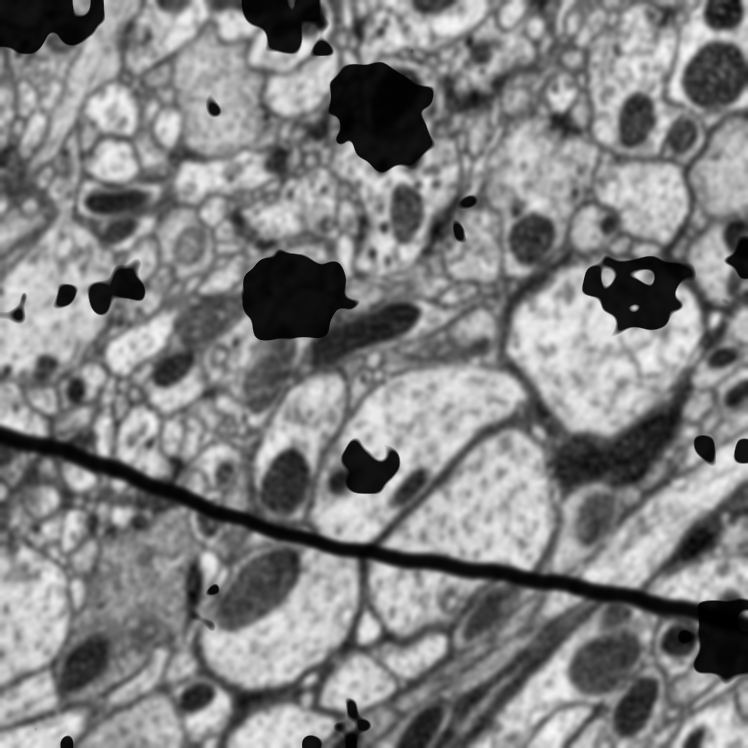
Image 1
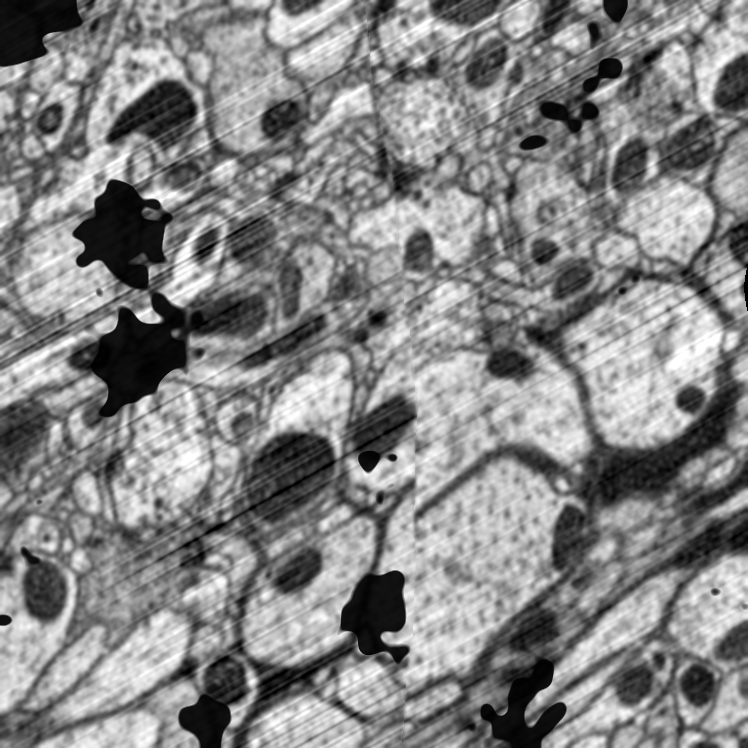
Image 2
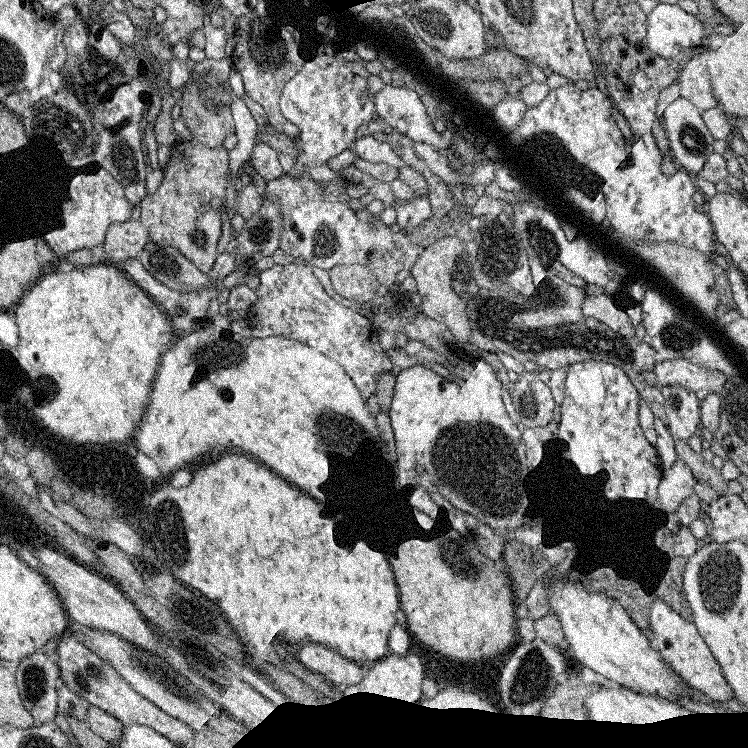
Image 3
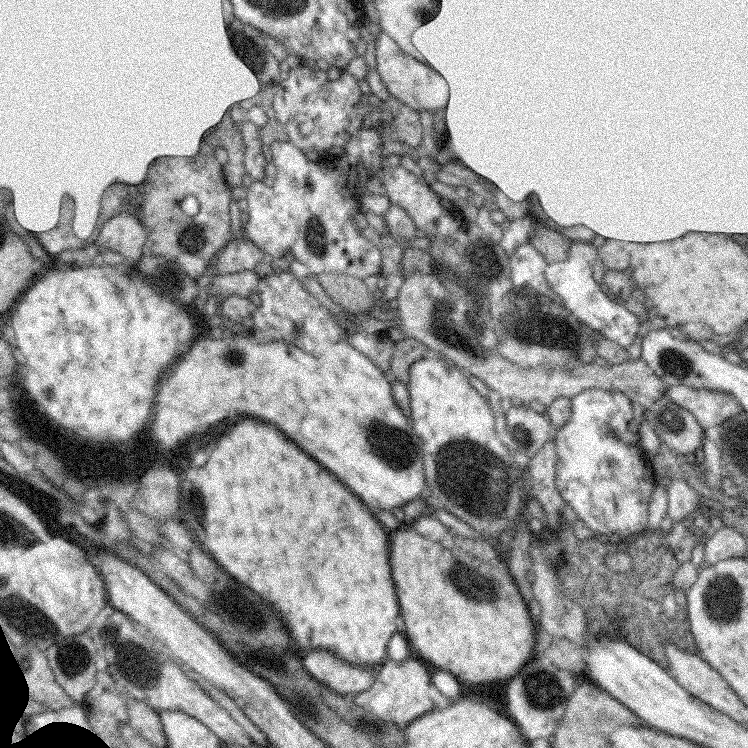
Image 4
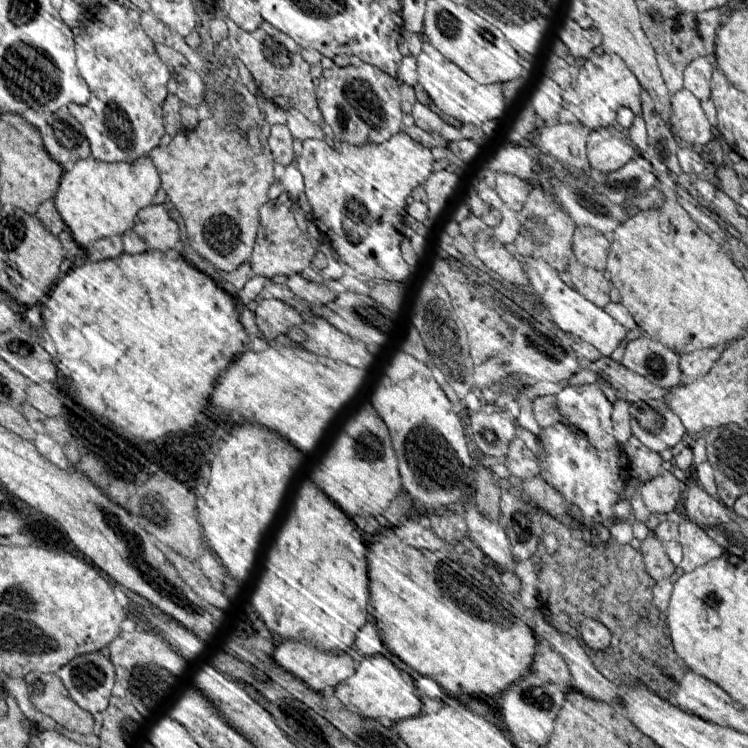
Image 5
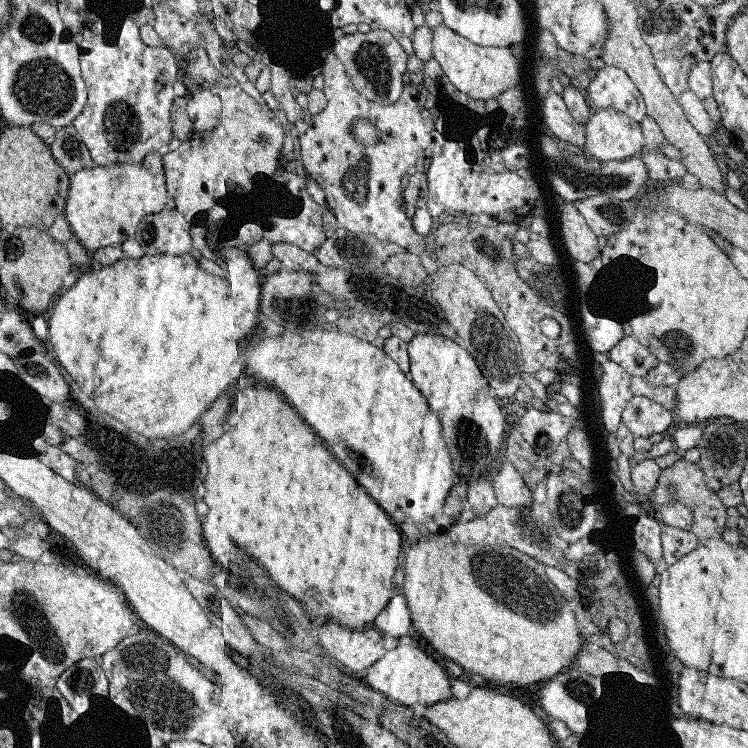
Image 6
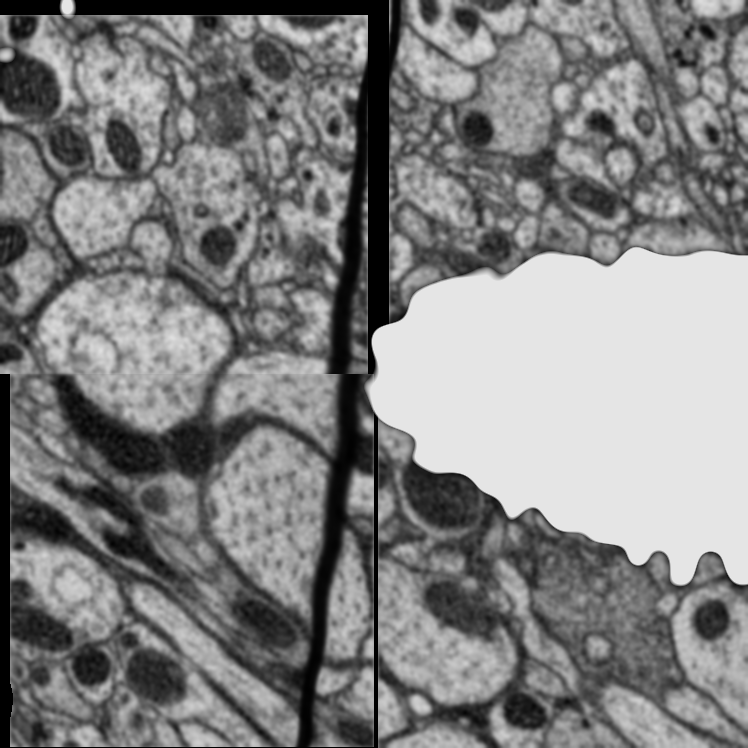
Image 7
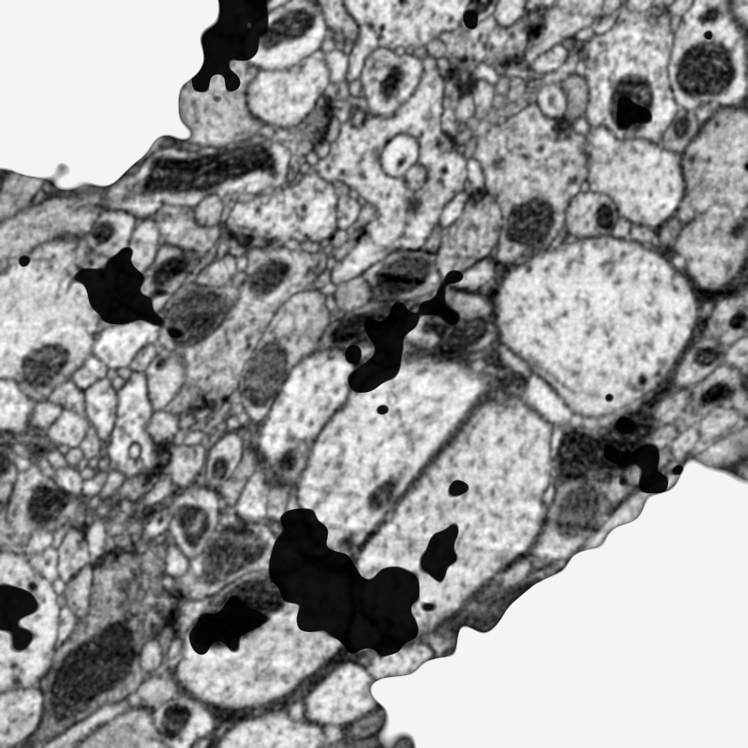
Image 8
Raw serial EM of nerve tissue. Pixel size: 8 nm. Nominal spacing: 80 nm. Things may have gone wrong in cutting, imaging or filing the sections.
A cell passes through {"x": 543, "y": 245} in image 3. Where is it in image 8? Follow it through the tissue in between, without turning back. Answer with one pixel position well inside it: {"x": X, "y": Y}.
{"x": 117, "y": 346}

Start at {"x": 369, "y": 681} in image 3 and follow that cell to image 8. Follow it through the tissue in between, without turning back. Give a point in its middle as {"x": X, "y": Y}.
{"x": 346, "y": 694}

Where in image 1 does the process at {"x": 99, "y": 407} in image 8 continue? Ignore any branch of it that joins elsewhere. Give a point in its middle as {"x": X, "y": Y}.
{"x": 102, "y": 427}

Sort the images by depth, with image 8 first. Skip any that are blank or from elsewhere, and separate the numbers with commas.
8, 6, 1, 5, 7, 4, 2, 3

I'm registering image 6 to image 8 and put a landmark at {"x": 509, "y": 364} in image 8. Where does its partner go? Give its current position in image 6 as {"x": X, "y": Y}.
{"x": 250, "y": 343}

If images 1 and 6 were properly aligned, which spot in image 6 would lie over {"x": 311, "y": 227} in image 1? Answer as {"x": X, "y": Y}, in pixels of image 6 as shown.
{"x": 453, "y": 200}

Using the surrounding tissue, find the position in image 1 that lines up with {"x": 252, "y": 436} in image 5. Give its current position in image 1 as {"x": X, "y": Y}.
{"x": 509, "y": 442}

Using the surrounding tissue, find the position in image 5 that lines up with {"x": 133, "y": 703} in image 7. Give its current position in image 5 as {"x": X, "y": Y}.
{"x": 127, "y": 715}

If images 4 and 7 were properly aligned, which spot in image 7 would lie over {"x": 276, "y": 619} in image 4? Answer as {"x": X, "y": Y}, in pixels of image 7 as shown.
{"x": 289, "y": 628}

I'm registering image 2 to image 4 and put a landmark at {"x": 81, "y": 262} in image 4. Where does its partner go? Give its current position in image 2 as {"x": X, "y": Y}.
{"x": 652, "y": 271}

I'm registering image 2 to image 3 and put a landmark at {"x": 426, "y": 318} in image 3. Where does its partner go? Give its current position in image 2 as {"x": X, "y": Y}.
{"x": 323, "y": 304}

